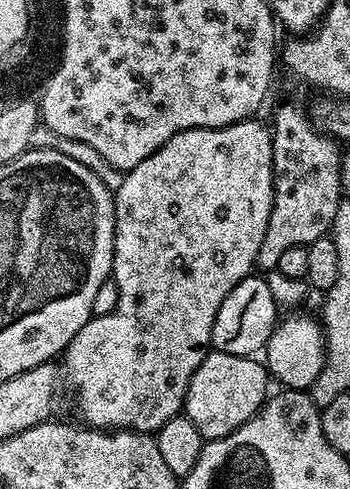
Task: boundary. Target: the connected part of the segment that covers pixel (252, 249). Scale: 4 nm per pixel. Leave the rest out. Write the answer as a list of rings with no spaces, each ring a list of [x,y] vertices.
[[[248,120],[246,122],[234,122],[231,126],[225,128],[201,128],[200,130],[186,130],[177,136],[173,136],[173,140],[169,140],[157,152],[153,152],[153,156],[149,156],[145,160],[141,160],[141,164],[137,164],[131,170],[126,171],[123,175],[123,183],[119,190],[114,191],[115,196],[115,265],[113,267],[113,277],[117,284],[117,292],[119,299],[117,300],[117,308],[113,312],[109,312],[109,316],[101,316],[100,318],[91,317],[85,324],[85,328],[81,328],[81,332],[77,332],[77,336],[73,336],[73,340],[67,345],[67,349],[61,358],[62,369],[75,377],[75,386],[79,389],[79,414],[84,423],[92,428],[100,430],[137,430],[140,432],[157,432],[166,424],[170,418],[180,417],[183,410],[183,397],[187,394],[189,388],[189,380],[193,380],[193,372],[197,372],[197,368],[201,364],[201,360],[205,360],[205,356],[209,353],[211,346],[211,333],[213,332],[213,324],[217,320],[217,312],[221,308],[221,304],[225,300],[225,296],[229,296],[229,292],[233,292],[233,288],[237,288],[237,284],[241,284],[241,280],[252,277],[253,271],[256,269],[255,261],[257,260],[257,252],[261,252],[261,240],[265,240],[265,228],[269,224],[269,212],[273,208],[273,196],[275,189],[273,188],[273,144],[271,143],[272,131],[267,130],[261,123],[256,120]]]

